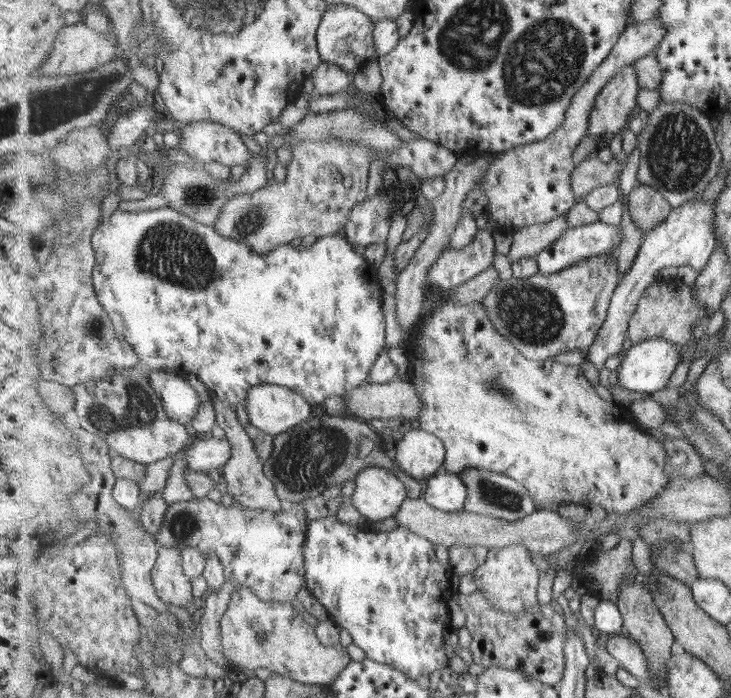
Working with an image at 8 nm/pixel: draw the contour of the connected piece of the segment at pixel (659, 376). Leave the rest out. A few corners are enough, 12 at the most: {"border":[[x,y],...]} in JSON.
{"border":[[665,339],[635,343],[618,384],[642,394],[663,390],[681,362]]}

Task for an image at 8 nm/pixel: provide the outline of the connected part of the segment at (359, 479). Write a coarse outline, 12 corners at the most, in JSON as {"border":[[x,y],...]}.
{"border":[[379,466],[356,477],[352,504],[370,521],[399,513],[397,474]]}

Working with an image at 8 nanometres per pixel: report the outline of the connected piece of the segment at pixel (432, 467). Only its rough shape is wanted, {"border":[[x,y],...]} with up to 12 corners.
{"border":[[411,429],[393,456],[424,484],[444,471],[446,446]]}

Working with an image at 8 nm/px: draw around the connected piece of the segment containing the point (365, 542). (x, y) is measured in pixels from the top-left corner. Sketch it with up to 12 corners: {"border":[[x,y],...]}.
{"border":[[309,522],[306,587],[367,658],[449,666],[431,540]]}

